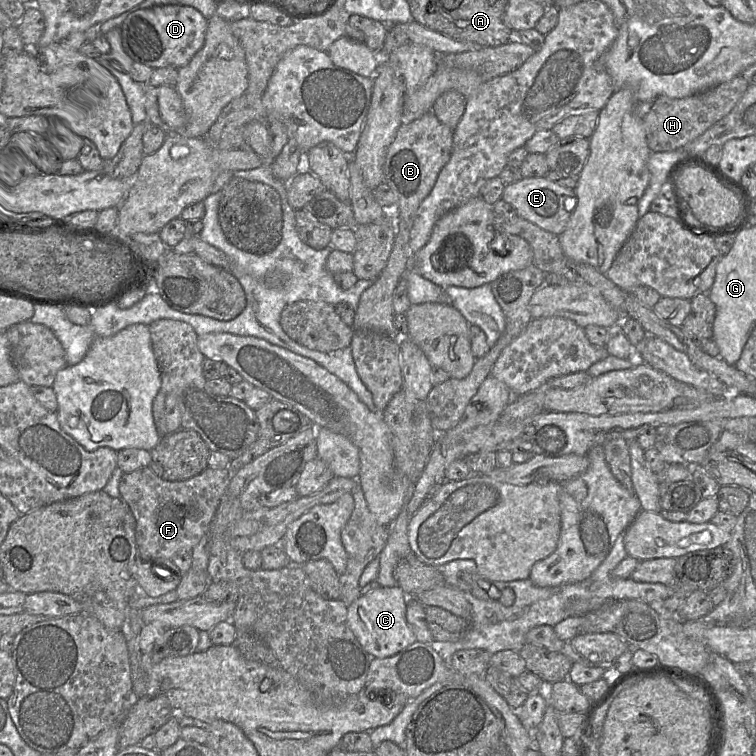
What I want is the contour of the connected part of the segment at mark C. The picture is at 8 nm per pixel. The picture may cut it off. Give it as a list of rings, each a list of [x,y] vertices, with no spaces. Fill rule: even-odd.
[[[398,585],[379,587],[366,595],[361,595],[348,607],[348,625],[360,645],[373,658],[393,656],[418,641],[406,621],[408,598]]]

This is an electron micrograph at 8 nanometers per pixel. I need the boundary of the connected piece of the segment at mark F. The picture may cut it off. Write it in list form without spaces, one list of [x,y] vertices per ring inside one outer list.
[[[148,467],[124,473],[120,480],[120,498],[124,500],[136,521],[136,545],[138,557],[143,560],[172,559],[175,555],[191,552],[209,530],[219,503],[231,481],[230,468],[206,468],[200,474],[184,481],[168,481],[160,478]]]

